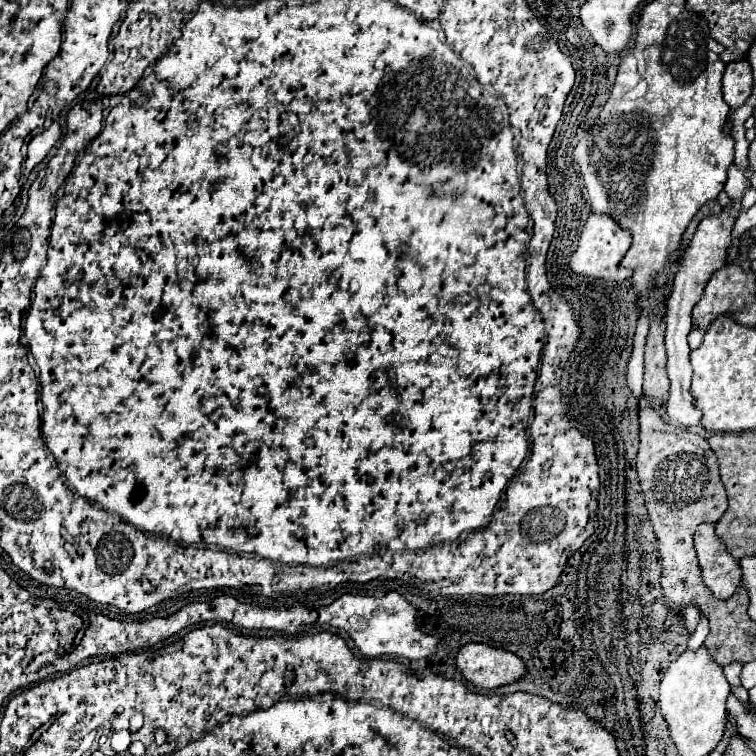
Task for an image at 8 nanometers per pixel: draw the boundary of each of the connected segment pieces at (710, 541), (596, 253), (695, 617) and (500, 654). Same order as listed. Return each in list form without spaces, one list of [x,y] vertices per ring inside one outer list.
[[[702,523],[694,535],[702,581],[716,599],[730,599],[740,585],[738,561],[724,551],[724,545],[714,535],[712,523]]]
[[[590,213],[588,223],[580,235],[580,243],[576,253],[572,255],[570,261],[570,269],[576,275],[582,277],[590,277],[590,279],[606,279],[606,281],[622,281],[628,277],[628,271],[620,269],[620,261],[626,255],[626,251],[630,249],[630,235],[626,235],[626,231],[622,231],[618,227],[618,223],[614,223],[614,219],[610,219],[608,215],[598,215],[598,213]]]
[[[688,607],[684,613],[682,613],[684,617],[684,627],[688,629],[688,635],[692,635],[694,631],[696,631],[696,625],[698,625],[698,621],[700,621],[700,611],[698,611],[698,607]]]
[[[466,643],[456,653],[456,669],[480,689],[496,689],[526,675],[524,663],[510,651],[484,643]]]

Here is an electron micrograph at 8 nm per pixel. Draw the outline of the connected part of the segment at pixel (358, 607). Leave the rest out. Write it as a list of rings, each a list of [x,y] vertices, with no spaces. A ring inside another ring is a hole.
[[[386,593],[384,597],[368,597],[368,595],[342,595],[328,607],[332,615],[332,627],[344,629],[352,637],[356,649],[364,657],[378,655],[400,655],[406,659],[424,659],[434,653],[438,639],[432,635],[424,635],[416,625],[416,609],[400,595]]]

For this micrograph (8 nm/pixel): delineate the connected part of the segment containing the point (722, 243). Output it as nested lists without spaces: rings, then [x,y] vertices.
[[[732,201],[732,207],[728,211],[722,211],[722,215],[714,215],[710,219],[704,219],[692,241],[690,247],[684,253],[682,267],[676,273],[674,279],[674,289],[668,299],[668,311],[666,311],[666,353],[668,353],[668,379],[670,379],[670,399],[666,403],[666,411],[672,423],[680,423],[686,427],[696,427],[698,419],[698,409],[692,407],[692,395],[690,395],[690,381],[692,381],[692,365],[690,365],[690,349],[688,349],[688,333],[692,329],[692,309],[698,303],[698,299],[704,293],[706,281],[714,271],[726,265],[728,259],[728,249],[732,245],[732,227],[734,227],[734,217],[740,213],[740,201]]]

